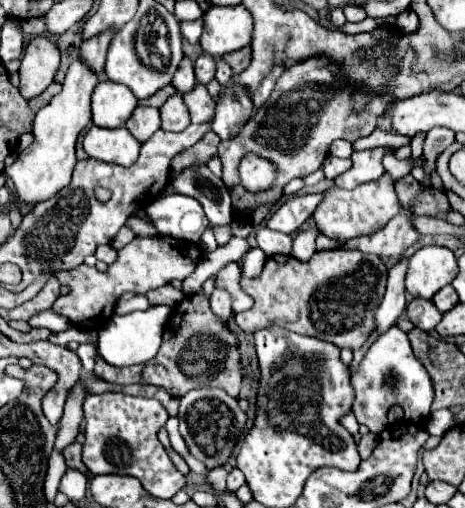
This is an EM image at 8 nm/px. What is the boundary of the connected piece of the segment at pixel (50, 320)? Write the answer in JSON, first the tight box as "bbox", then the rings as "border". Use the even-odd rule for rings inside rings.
{"bbox":[28,311,70,333],"border":[[[44,311],[44,313],[38,313],[36,317],[32,317],[30,321],[28,321],[32,327],[48,327],[50,331],[54,331],[54,333],[58,333],[58,331],[66,331],[68,327],[70,327],[70,323],[68,323],[68,319],[64,319],[62,315],[56,315],[54,311]]]}

